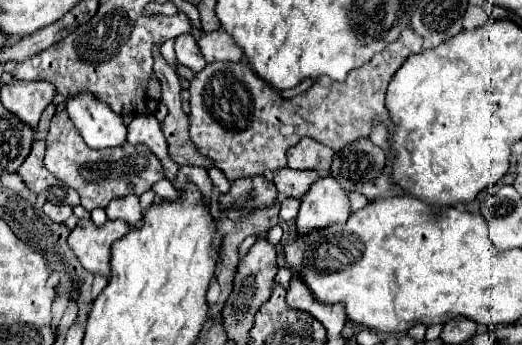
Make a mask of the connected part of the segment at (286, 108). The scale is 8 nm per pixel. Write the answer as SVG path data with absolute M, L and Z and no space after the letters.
M405 28L399 40L391 42L379 56L347 76L343 84L321 76L313 86L295 96L283 98L279 90L261 80L247 62L207 64L189 86L189 138L199 154L207 156L229 182L237 178L261 176L265 170L287 166L286 152L303 136L309 136L333 150L369 136L371 120L377 116L389 128L393 126L385 108L385 90L393 74L411 56L423 52L423 40Z

